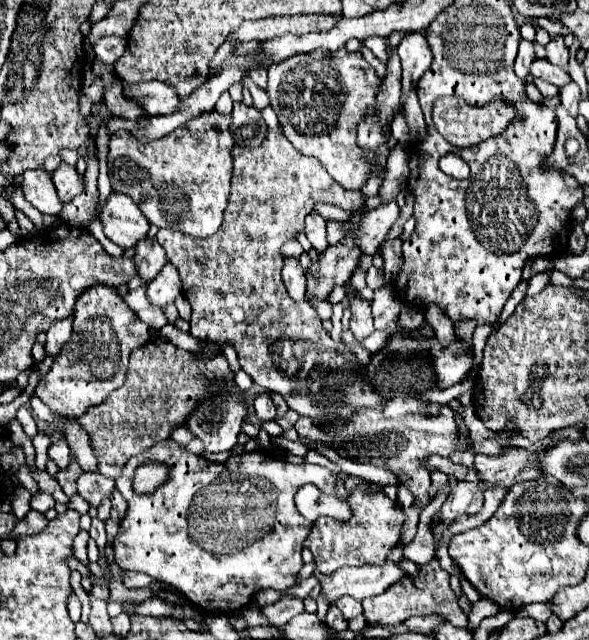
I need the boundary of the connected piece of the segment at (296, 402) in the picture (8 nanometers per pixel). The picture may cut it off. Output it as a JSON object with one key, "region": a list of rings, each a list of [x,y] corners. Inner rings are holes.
{"region":[[[268,106],[262,110],[262,116],[268,124],[266,138],[262,146],[258,148],[234,148],[234,172],[232,172],[232,190],[228,198],[228,206],[224,210],[224,222],[216,234],[210,238],[188,238],[182,232],[172,232],[172,230],[158,230],[158,242],[166,250],[168,260],[178,268],[182,286],[184,286],[184,296],[192,304],[192,318],[190,318],[190,334],[202,340],[212,340],[220,343],[230,343],[240,358],[242,370],[258,382],[262,388],[270,392],[278,392],[284,396],[288,406],[296,410],[300,416],[310,416],[314,424],[322,420],[332,420],[332,418],[346,418],[350,412],[356,408],[382,408],[386,402],[378,394],[372,392],[372,388],[363,386],[365,381],[363,375],[357,371],[350,372],[356,378],[362,380],[362,386],[354,386],[354,390],[346,390],[334,406],[330,406],[330,398],[326,398],[326,390],[314,398],[314,370],[306,370],[302,362],[294,362],[298,354],[314,354],[314,322],[322,322],[318,312],[308,304],[308,302],[294,302],[290,300],[280,272],[286,262],[286,256],[280,252],[282,244],[288,240],[296,240],[298,234],[304,230],[304,216],[314,210],[318,202],[334,204],[346,212],[356,212],[364,202],[366,196],[360,190],[346,190],[330,174],[326,168],[312,156],[300,154],[284,136],[280,122],[274,114],[274,110]]]}

